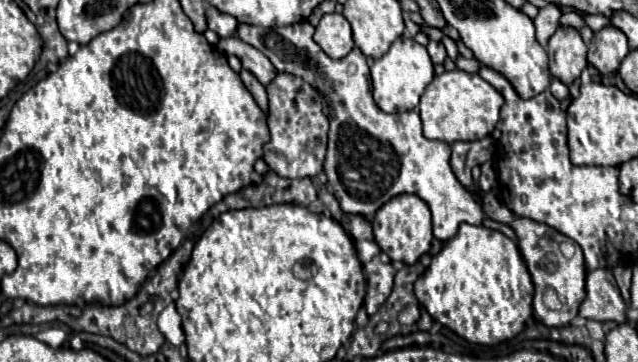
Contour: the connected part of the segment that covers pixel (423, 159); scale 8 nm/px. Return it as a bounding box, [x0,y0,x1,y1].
[237,22,485,242]

